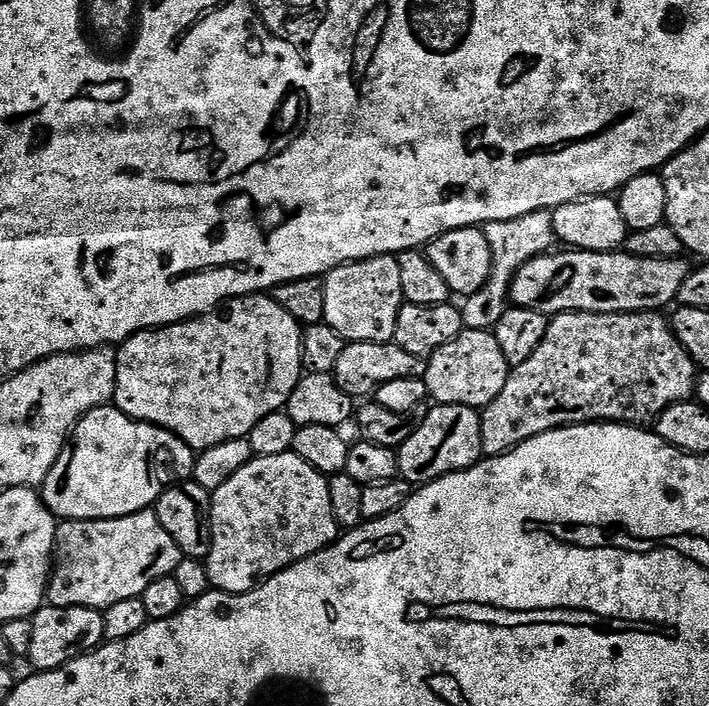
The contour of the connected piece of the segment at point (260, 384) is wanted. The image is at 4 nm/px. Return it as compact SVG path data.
M257 294L254 296L239 296L236 300L230 300L227 304L208 312L205 316L196 316L193 320L183 320L177 324L171 324L165 328L150 328L134 334L131 338L119 345L116 352L116 395L114 397L115 407L124 412L131 420L140 420L144 424L152 424L155 428L164 428L172 432L182 442L186 442L193 450L203 450L210 446L218 446L218 442L227 440L243 440L266 418L266 414L274 414L281 411L287 405L294 386L298 386L302 375L302 361L300 358L300 338L302 325L278 302L272 300L271 295Z

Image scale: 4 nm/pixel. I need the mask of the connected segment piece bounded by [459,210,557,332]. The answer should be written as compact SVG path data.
M549 210L522 214L522 218L510 218L506 222L490 222L483 225L482 231L490 246L492 269L482 290L472 296L463 297L459 309L465 329L492 332L510 306L512 279L516 277L517 270L526 262L545 255L557 243L557 238L552 229L552 213Z

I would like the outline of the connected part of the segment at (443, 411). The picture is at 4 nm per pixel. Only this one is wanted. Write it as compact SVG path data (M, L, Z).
M436 404L429 407L426 418L398 450L399 479L413 486L423 486L451 472L465 472L467 468L480 463L484 456L480 418L481 413L477 409L461 404Z

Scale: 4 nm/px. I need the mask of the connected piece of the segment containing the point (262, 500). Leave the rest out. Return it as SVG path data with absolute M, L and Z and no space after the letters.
M293 451L258 456L242 466L230 482L212 493L212 545L208 547L206 557L208 577L215 591L241 596L299 560L318 554L323 548L336 543L337 539L338 525L334 510L330 510L328 477L314 470L310 462L302 462L302 458L298 458Z

